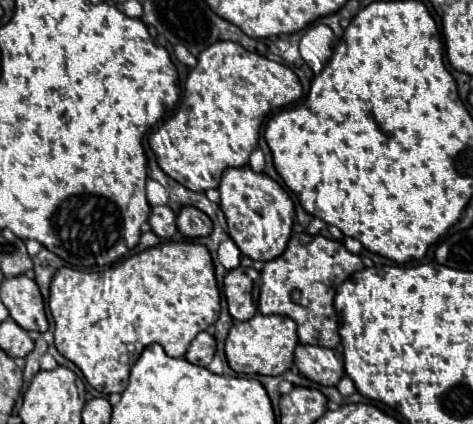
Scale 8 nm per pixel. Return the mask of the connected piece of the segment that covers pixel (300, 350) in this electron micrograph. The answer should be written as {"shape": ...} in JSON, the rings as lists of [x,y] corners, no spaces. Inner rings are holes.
{"shape":[[[303,346],[295,348],[295,366],[299,372],[321,386],[337,386],[343,372],[343,360],[331,348]]]}

